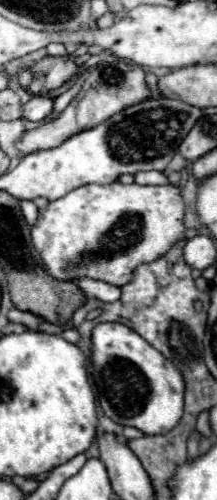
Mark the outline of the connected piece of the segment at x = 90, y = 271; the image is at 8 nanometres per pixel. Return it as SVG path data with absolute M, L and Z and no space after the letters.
M87 184L81 186L67 196L49 202L47 208L41 210L39 222L31 228L33 246L39 252L47 272L57 280L77 280L83 276L103 280L113 286L123 286L131 280L131 270L135 266L153 262L161 258L175 240L185 232L183 228L183 200L177 186L139 186L139 184Z

